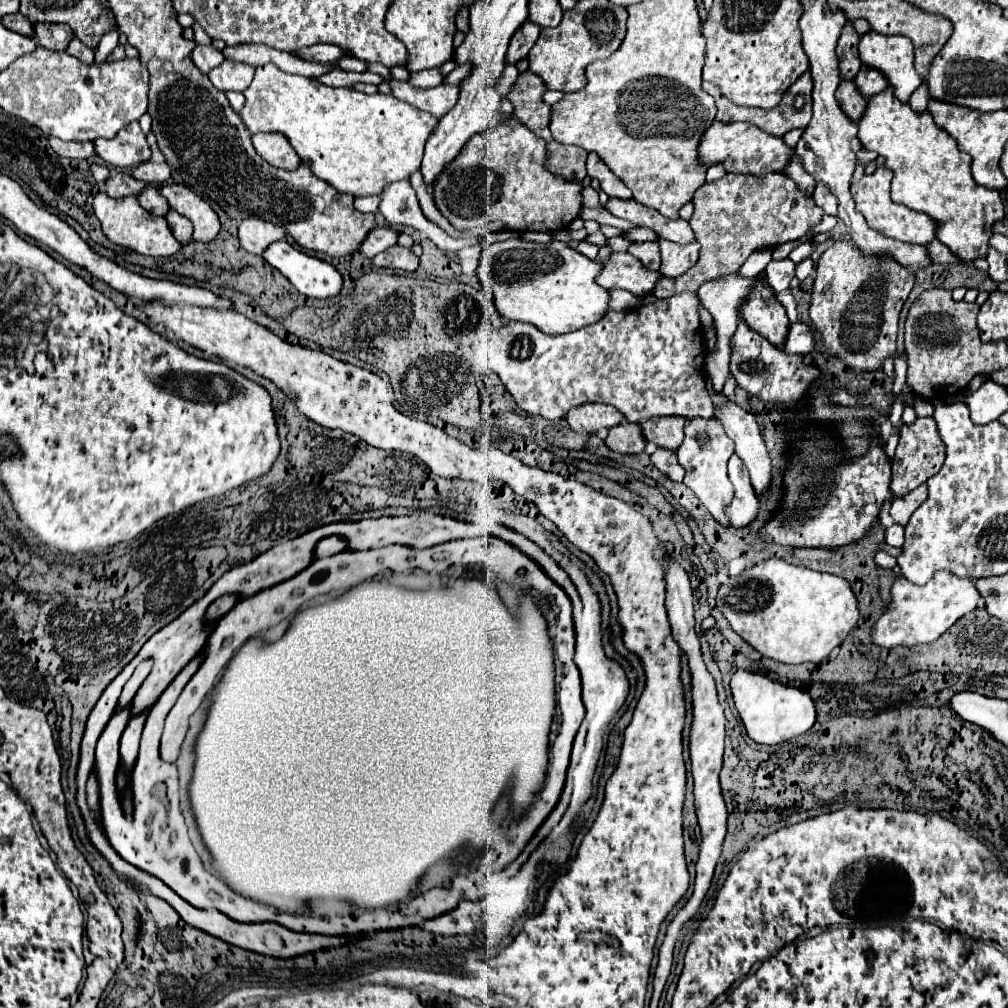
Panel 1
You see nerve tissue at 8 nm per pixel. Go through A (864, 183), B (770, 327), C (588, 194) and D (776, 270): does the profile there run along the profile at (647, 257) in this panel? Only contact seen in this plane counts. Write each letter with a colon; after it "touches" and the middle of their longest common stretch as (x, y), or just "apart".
A: apart
B: apart
C: apart
D: apart

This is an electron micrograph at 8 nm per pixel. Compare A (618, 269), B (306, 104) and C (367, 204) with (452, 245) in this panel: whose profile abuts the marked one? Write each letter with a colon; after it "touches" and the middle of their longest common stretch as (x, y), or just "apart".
A: apart
B: touches (392, 182)
C: touches (379, 202)

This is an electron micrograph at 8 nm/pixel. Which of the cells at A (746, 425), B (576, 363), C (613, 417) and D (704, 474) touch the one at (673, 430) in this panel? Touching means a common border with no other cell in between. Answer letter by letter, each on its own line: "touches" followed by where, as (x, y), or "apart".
A: apart
B: touches (665, 415)
C: apart
D: touches (683, 436)

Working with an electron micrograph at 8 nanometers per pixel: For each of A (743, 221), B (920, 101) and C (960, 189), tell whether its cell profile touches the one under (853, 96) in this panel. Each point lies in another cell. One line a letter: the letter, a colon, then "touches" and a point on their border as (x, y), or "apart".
A: apart
B: apart
C: touches (864, 110)

